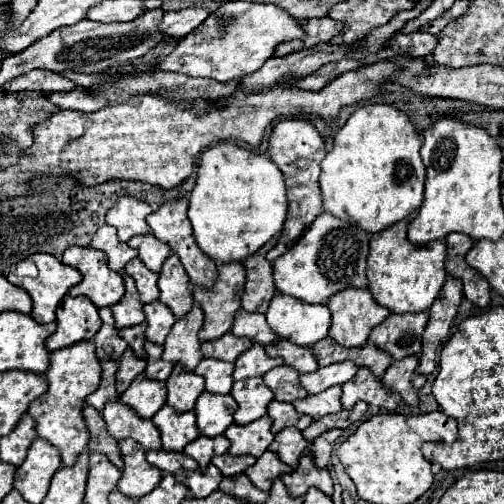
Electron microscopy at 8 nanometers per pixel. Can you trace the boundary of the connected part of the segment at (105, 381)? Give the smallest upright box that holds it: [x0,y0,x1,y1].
[85,359,117,411]

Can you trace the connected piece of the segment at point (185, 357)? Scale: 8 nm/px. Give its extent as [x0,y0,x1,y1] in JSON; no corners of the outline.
[163,305,203,371]

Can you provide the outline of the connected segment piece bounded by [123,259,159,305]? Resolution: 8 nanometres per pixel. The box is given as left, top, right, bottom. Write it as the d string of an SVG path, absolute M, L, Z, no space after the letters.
M133 259L125 265L123 273L131 275L137 283L137 291L139 291L139 301L143 305L151 303L151 301L157 301L159 297L159 289L157 289L157 275L153 271L149 271L141 259Z

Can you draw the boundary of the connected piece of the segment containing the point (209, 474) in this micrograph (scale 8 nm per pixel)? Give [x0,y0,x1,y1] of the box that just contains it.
[175,465,223,497]

